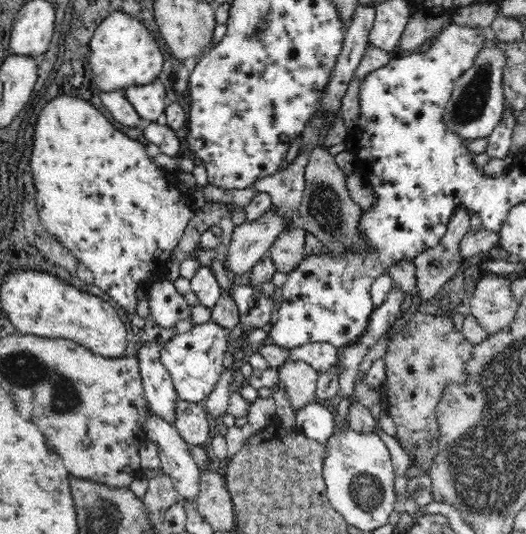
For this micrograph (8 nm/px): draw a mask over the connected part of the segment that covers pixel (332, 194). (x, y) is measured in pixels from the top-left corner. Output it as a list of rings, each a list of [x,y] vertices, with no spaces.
[[[317,146],[311,152],[309,164],[305,168],[305,182],[307,186],[303,192],[303,202],[299,206],[301,210],[299,228],[305,228],[309,234],[319,238],[325,252],[333,256],[341,258],[347,256],[347,252],[349,254],[371,252],[373,246],[359,234],[359,220],[363,216],[363,208],[351,198],[347,190],[347,176],[341,172],[341,168],[335,162],[335,156],[331,156],[327,148]]]

